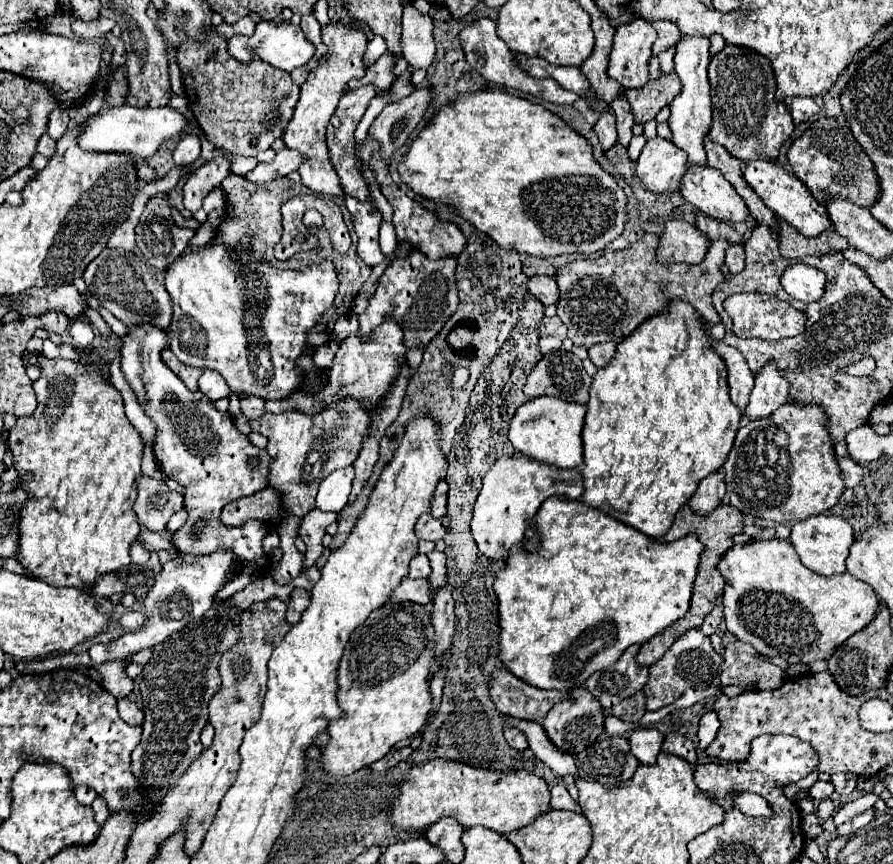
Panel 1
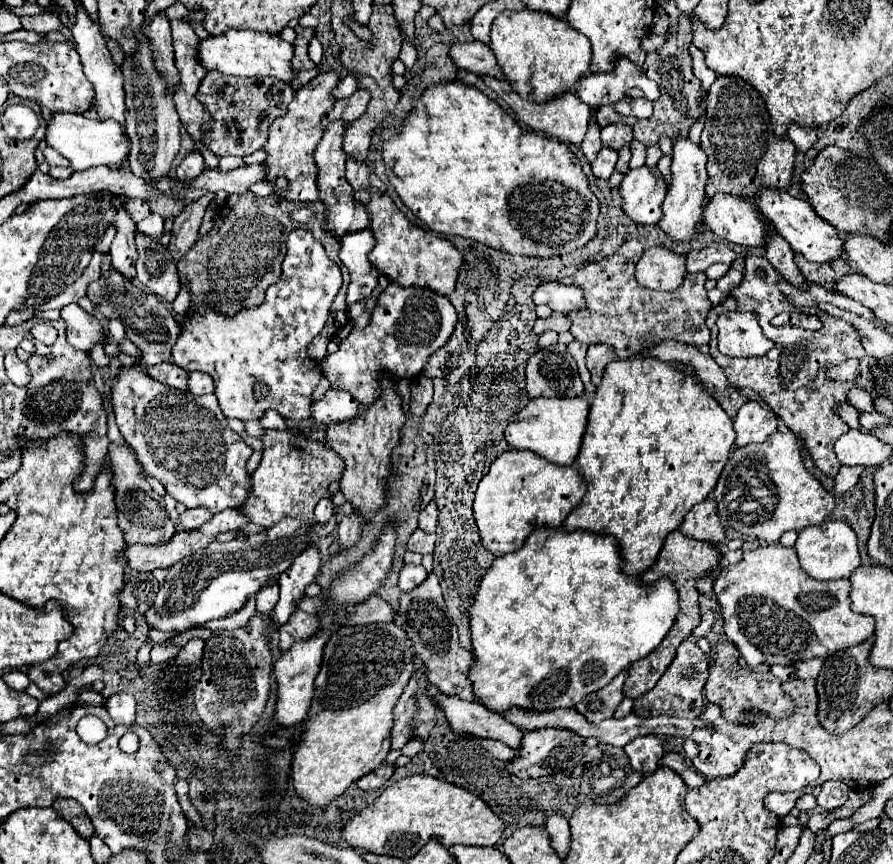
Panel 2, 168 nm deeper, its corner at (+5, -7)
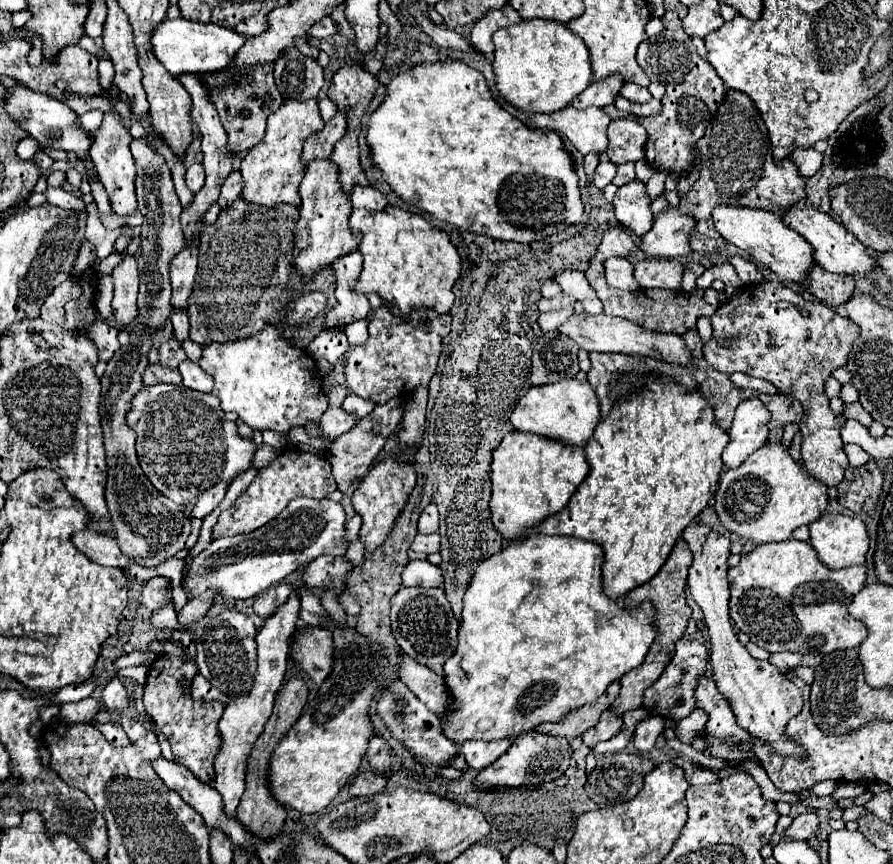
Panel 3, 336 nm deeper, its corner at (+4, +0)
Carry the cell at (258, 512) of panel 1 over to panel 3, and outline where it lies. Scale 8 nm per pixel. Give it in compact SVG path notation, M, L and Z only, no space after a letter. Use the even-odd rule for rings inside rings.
M81 530L71 536L73 546L85 554L89 560L101 564L101 566L115 566L115 568L127 568L133 564L127 556L121 554L117 540L109 534L97 534L93 530Z

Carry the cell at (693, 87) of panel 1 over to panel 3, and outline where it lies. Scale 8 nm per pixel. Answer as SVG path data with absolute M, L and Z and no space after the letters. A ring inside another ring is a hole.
M669 208L667 212L655 216L653 228L643 236L639 248L647 258L681 258L689 256L689 232L695 222L689 216L683 216L679 208Z

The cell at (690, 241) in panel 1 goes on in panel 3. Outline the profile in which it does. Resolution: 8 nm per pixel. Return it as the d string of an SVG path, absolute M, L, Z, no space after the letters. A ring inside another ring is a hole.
M641 260L635 266L635 280L641 288L663 288L663 290L679 290L683 264L679 260Z

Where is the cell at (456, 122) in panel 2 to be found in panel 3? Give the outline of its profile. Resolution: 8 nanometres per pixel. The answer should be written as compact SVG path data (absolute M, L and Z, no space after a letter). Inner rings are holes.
M445 60L445 62L423 62L417 64L401 74L397 74L385 92L383 102L379 104L379 108L371 114L369 124L367 124L367 144L371 148L371 158L373 164L381 170L383 180L391 186L391 190L407 204L413 204L417 208L421 208L423 212L429 212L433 218L455 224L463 230L475 232L475 234L483 234L483 236L491 236L495 240L513 240L513 242L535 242L541 240L545 236L557 234L561 230L567 230L569 226L577 224L581 214L583 214L583 204L581 204L581 196L579 196L579 186L577 186L577 174L571 162L571 156L565 152L561 138L555 132L541 132L541 130L533 130L527 128L521 120L517 120L515 116L511 116L507 110L503 110L493 98L491 92L487 88L487 82L483 78L483 74L471 66L467 66L461 60Z

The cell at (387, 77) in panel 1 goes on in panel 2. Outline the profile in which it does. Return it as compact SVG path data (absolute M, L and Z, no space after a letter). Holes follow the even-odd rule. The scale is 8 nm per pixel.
M358 89L352 97L336 101L334 109L326 115L324 125L326 125L328 121L334 121L334 119L342 119L344 123L352 123L354 119L358 119L358 117L366 111L368 101L370 101L370 95L366 93L366 89Z

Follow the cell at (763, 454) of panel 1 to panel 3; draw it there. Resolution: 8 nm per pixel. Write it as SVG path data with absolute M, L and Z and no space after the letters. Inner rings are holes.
M765 444L737 470L723 472L715 492L715 512L721 524L739 538L755 544L791 538L793 530L815 522L827 504L827 486L803 472L801 464L793 462L783 444Z

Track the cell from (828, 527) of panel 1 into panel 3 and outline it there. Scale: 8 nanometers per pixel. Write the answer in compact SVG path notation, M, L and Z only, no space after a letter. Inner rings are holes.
M823 514L811 526L811 546L817 550L819 560L831 568L847 568L855 564L865 564L865 554L869 550L869 534L867 526L861 518L845 516L845 514Z

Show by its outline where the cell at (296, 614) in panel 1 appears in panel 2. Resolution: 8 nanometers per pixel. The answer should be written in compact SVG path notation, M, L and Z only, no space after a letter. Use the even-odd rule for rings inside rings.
M294 611L290 615L290 621L286 625L278 627L278 637L280 637L280 651L288 651L294 641L300 641L304 637L312 637L318 631L318 617L304 613L304 611Z

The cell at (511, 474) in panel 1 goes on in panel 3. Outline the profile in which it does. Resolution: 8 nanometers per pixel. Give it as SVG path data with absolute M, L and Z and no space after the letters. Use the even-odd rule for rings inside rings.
M523 432L505 434L493 452L491 464L491 516L495 528L505 538L517 538L527 528L565 508L587 474L589 464L583 446L567 446L553 438Z

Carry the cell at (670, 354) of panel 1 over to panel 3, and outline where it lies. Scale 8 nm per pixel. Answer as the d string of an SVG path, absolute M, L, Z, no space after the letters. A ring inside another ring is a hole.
M649 380L647 382L647 388L637 392L637 394L631 394L627 400L623 402L617 402L615 408L611 410L609 418L601 420L593 432L593 436L589 438L589 442L585 444L585 454L587 454L587 462L591 466L589 470L589 476L587 480L579 486L579 490L571 496L569 504L565 510L545 518L539 526L535 528L529 528L525 532L525 536L521 538L529 538L529 536L539 536L539 534L549 534L549 536L575 536L575 538L583 538L583 540L589 540L589 542L595 542L603 548L603 556L605 556L605 562L603 562L603 568L601 568L601 574L603 574L603 590L609 598L613 600L619 600L623 598L629 590L645 584L647 580L651 580L659 570L661 566L665 564L665 560L669 558L677 538L681 536L681 532L691 524L691 520L707 506L709 498L715 494L717 490L717 482L719 482L719 472L723 468L723 462L721 462L721 454L723 454L723 448L727 446L729 442L729 436L725 430L721 430L717 424L715 424L715 418L713 418L713 408L707 404L707 400L699 394L699 392L693 392L693 390L687 390L683 386L677 386L675 382L667 380L667 382L657 382L657 380Z

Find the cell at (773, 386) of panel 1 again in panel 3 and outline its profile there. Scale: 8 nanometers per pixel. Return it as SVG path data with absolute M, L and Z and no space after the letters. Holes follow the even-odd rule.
M757 398L745 400L735 410L733 426L727 430L729 444L723 452L725 468L737 468L747 456L767 442L769 410Z

